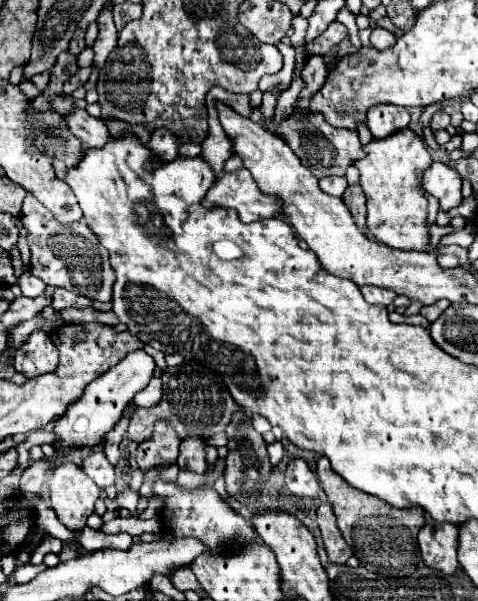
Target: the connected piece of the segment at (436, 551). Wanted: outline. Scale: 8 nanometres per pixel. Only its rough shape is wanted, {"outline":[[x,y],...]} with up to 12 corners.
{"outline":[[425,524],[423,562],[453,576],[459,568],[453,524]]}

